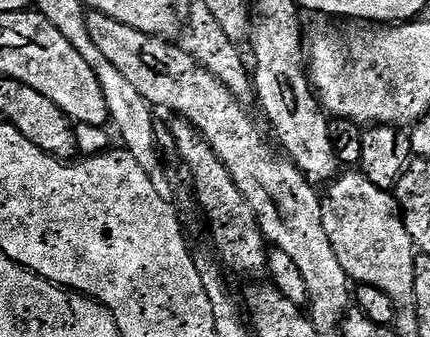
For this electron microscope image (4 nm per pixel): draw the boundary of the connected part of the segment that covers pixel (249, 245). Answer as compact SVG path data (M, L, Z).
M179 116L170 120L168 132L173 137L175 154L178 153L190 171L198 203L208 219L212 239L221 259L238 273L261 274L266 268L268 243L258 216L252 211L236 183L233 183L228 169L194 126Z

